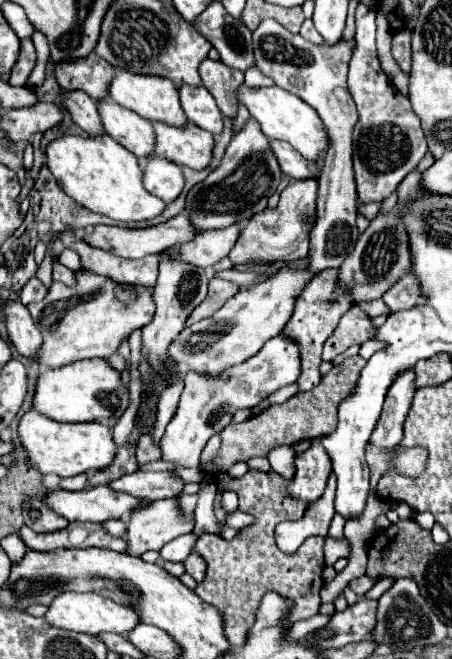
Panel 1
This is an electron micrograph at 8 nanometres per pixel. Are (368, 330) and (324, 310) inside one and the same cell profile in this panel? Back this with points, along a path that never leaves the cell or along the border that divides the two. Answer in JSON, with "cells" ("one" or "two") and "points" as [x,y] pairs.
{"cells":"two","points":[[324,346],[324,343],[336,330],[342,315],[345,315],[346,311],[349,311],[353,304]]}

